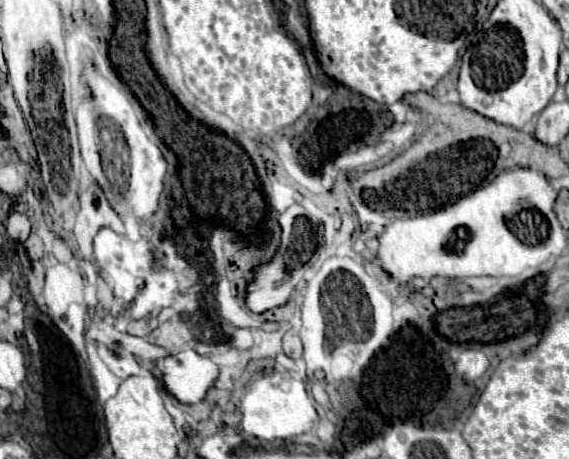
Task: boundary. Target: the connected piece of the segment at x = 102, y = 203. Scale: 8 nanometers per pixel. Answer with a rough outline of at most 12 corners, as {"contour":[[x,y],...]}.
{"contour":[[98,184],[80,194],[74,236],[94,264],[92,240],[100,228],[124,234]]}

